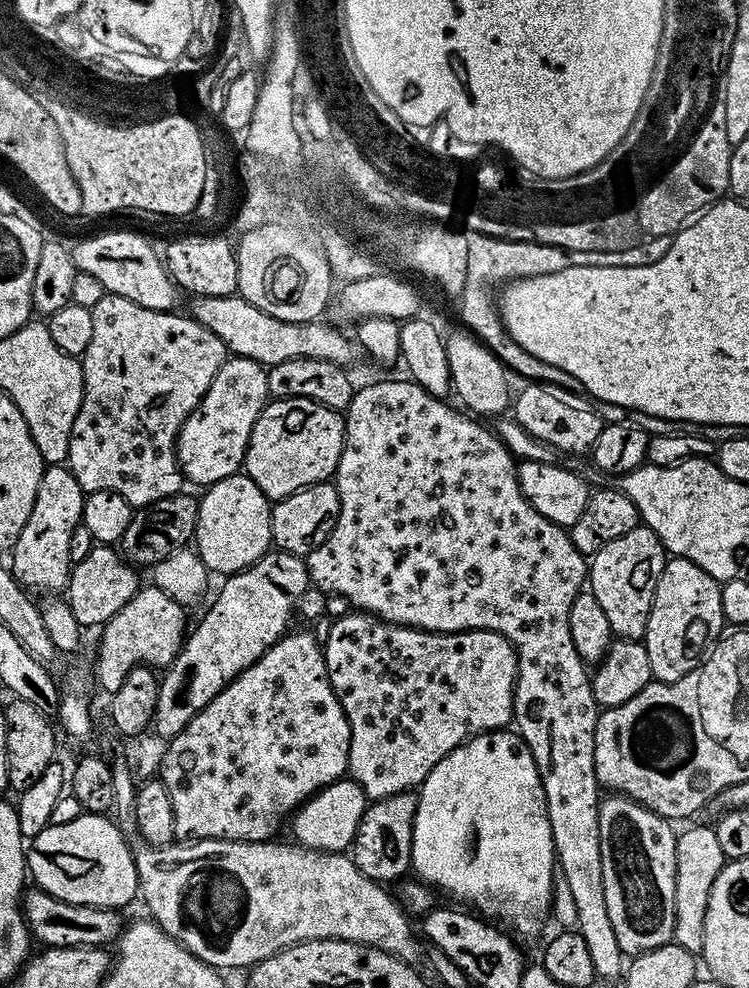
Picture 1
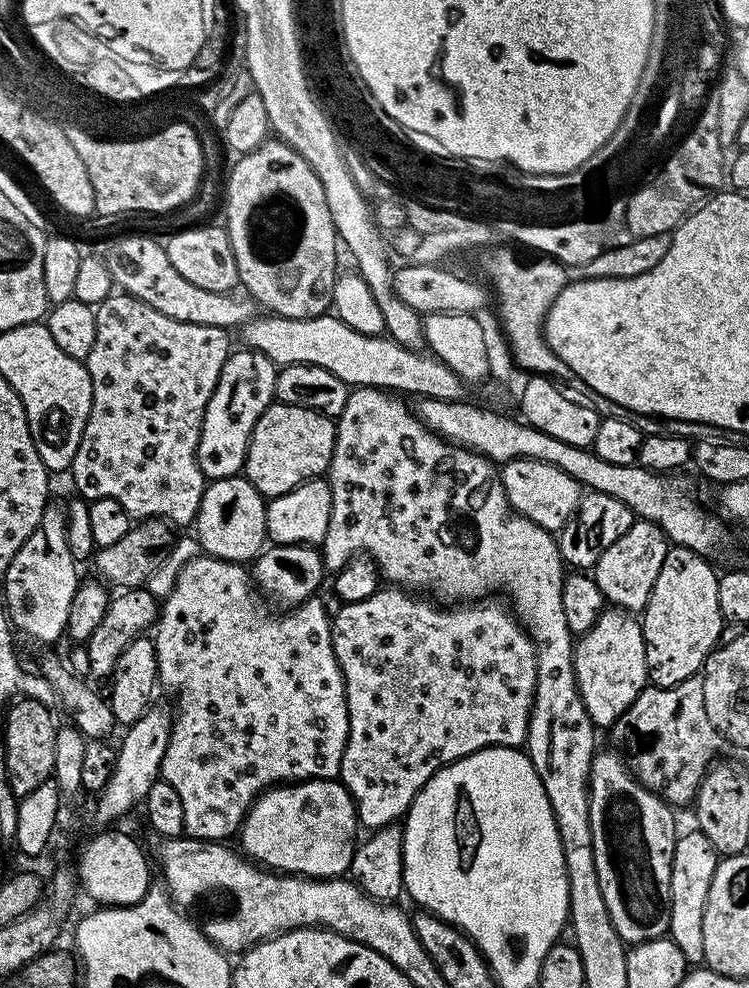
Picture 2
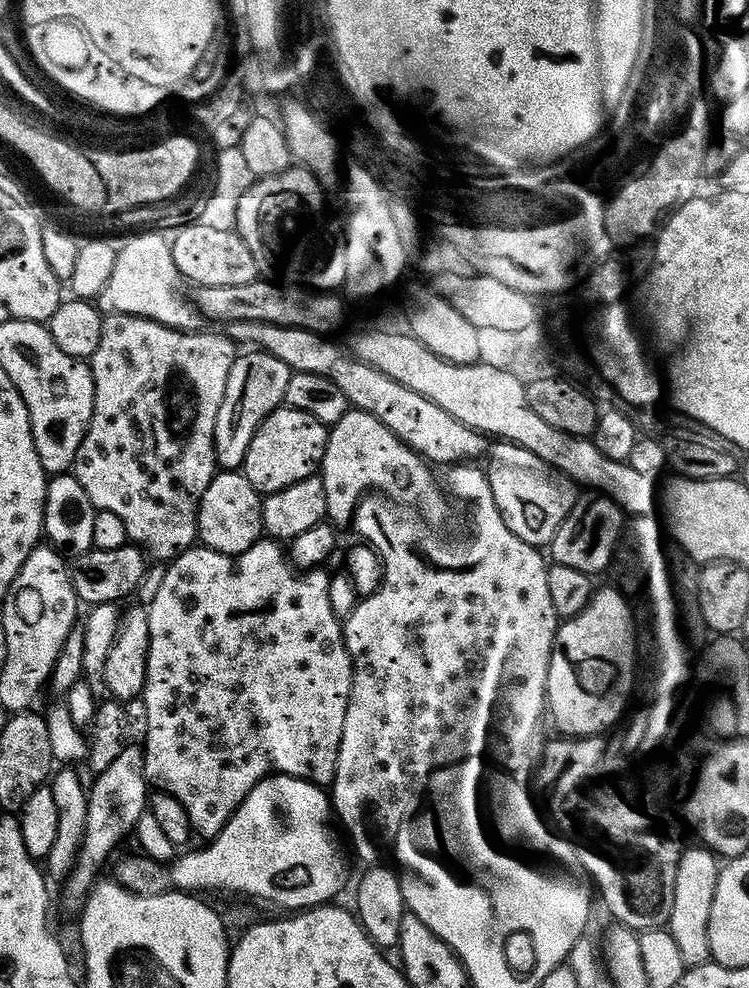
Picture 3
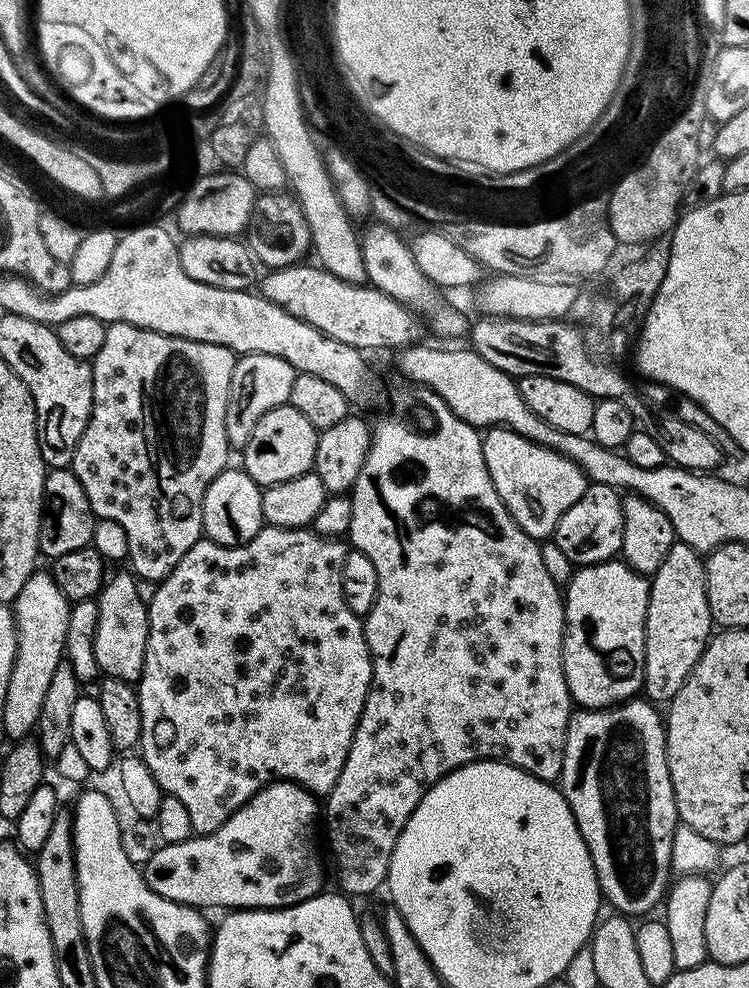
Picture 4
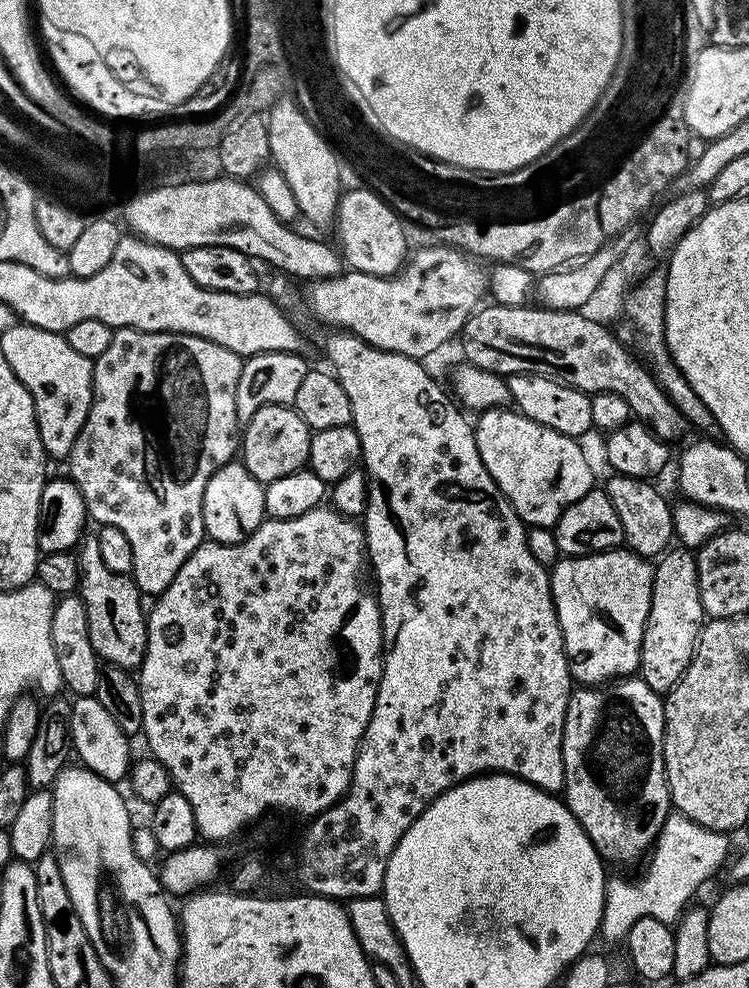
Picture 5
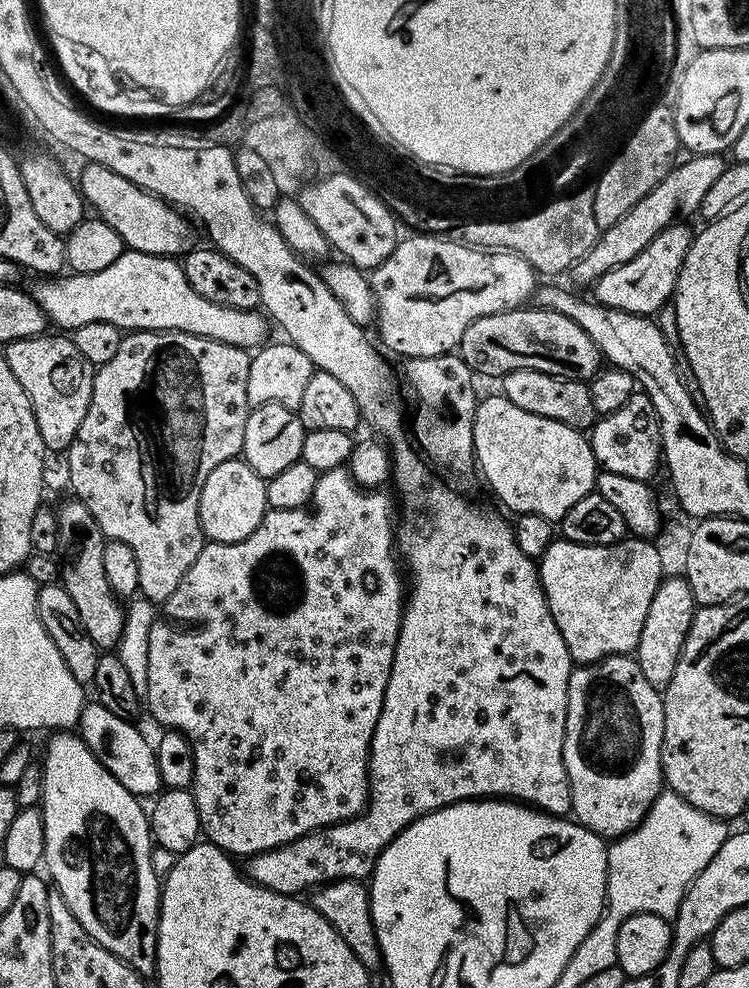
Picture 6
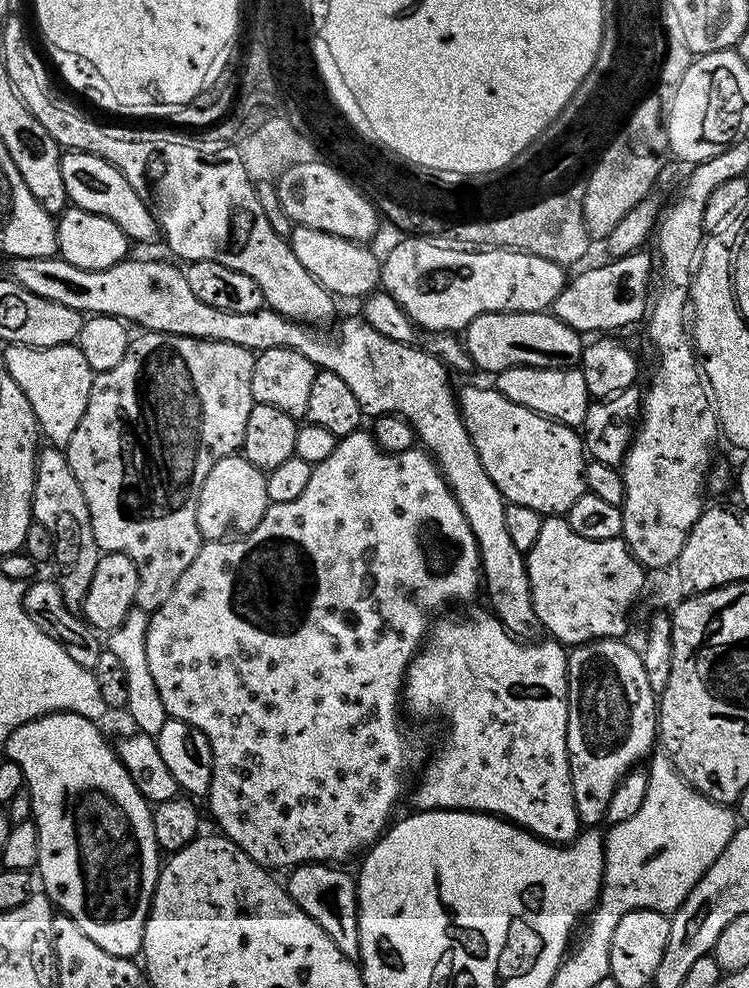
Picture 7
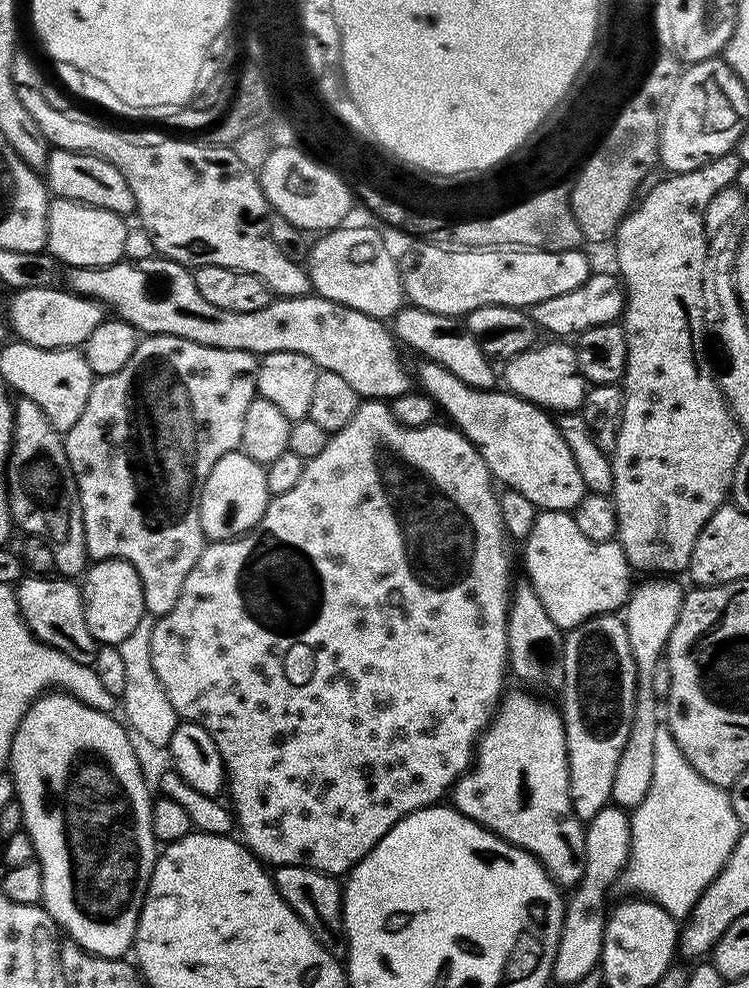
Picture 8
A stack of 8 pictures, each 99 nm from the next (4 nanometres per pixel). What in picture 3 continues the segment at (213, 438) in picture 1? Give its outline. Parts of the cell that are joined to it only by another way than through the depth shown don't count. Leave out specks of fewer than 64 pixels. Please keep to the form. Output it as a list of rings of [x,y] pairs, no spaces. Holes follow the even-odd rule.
[[[248,350],[245,354],[237,355],[236,361],[230,366],[230,378],[226,378],[226,394],[222,394],[222,406],[218,406],[218,422],[214,422],[214,450],[216,462],[221,469],[236,470],[243,465],[246,450],[250,446],[250,438],[258,430],[258,426],[272,411],[284,404],[286,382],[290,382],[293,371],[278,358],[268,352]]]

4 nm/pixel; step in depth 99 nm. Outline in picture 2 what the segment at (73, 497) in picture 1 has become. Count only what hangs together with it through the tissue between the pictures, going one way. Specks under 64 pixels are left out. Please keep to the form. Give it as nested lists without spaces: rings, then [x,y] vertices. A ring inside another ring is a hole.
[[[49,506],[44,509],[34,534],[26,538],[22,550],[14,554],[14,562],[10,562],[8,569],[2,573],[4,600],[8,603],[6,611],[10,617],[11,627],[19,635],[21,632],[22,635],[29,636],[30,639],[37,640],[40,644],[48,644],[44,646],[52,646],[59,636],[65,635],[70,618],[70,602],[74,602],[74,594],[78,587],[76,568],[78,568],[78,561],[70,554],[68,545],[68,518],[65,509]]]

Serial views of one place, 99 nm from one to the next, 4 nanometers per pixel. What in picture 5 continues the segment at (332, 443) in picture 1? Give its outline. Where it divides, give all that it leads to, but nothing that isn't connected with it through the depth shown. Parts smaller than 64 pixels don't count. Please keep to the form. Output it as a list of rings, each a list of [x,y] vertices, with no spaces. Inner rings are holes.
[[[267,404],[254,414],[242,428],[242,463],[244,469],[261,484],[274,478],[301,471],[308,463],[312,432],[302,422],[296,409],[286,404]]]

